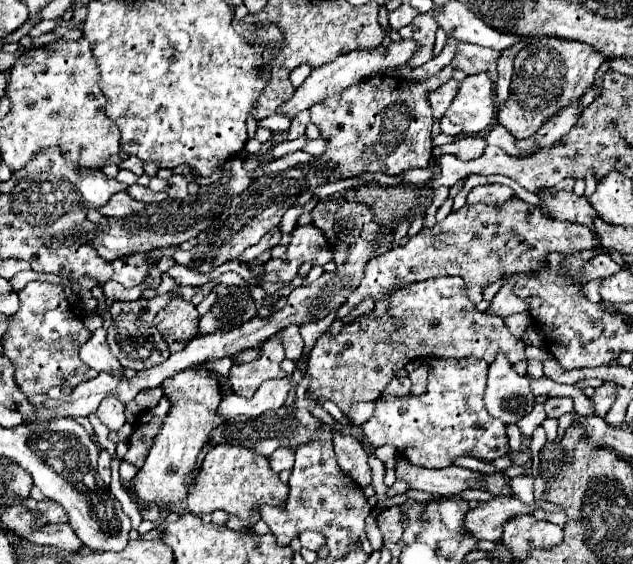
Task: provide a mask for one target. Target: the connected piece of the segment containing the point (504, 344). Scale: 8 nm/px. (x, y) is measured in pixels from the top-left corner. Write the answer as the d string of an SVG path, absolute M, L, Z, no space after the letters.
M459 276L431 278L431 280L411 284L403 290L395 290L395 294L389 302L389 310L383 314L383 318L373 320L371 314L367 314L367 316L357 318L353 324L345 326L343 332L337 336L331 336L329 332L325 332L317 340L313 350L309 352L309 368L307 368L307 372L311 376L309 390L321 400L333 400L341 408L341 412L347 414L349 408L361 400L377 400L383 394L385 386L395 376L395 372L399 368L403 368L409 360L427 358L427 356L435 356L435 358L469 358L469 356L473 356L473 358L479 358L479 360L485 360L487 364L491 364L497 350L507 354L507 358L511 362L525 360L525 344L509 332L503 318L487 316L487 314L479 312L473 302L469 302L469 298L465 294L465 282Z

